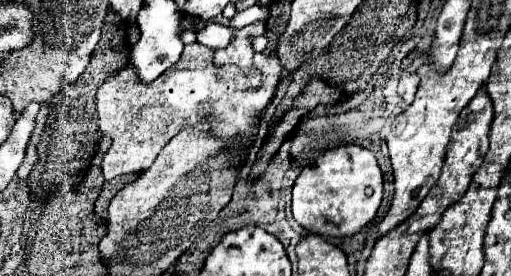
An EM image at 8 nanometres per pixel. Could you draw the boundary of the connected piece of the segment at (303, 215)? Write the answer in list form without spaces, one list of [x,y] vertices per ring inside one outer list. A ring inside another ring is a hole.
[[[345,144],[323,152],[313,166],[305,166],[293,186],[293,216],[313,234],[351,236],[367,226],[383,200],[383,174],[371,150]]]

